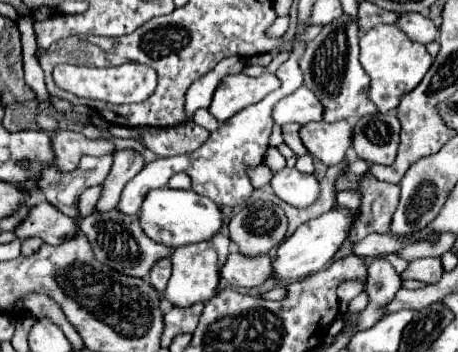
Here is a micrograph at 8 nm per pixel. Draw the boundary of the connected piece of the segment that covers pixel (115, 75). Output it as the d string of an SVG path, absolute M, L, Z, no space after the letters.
M123 63L109 69L91 69L91 67L55 67L55 83L80 98L99 99L109 103L141 103L157 87L157 73L149 65L141 63Z

